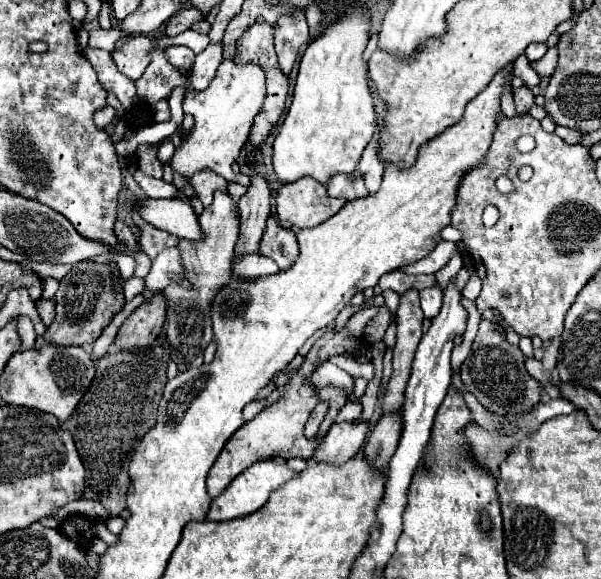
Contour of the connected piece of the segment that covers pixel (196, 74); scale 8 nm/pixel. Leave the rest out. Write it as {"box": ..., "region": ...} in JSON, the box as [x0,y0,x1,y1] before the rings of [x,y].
{"box":[189,43,221,91],"region":[[[219,43],[217,45],[209,45],[203,53],[197,55],[195,67],[193,67],[191,75],[189,75],[189,85],[193,89],[201,89],[203,91],[209,85],[211,77],[215,75],[219,63],[221,63],[221,45]]]}

